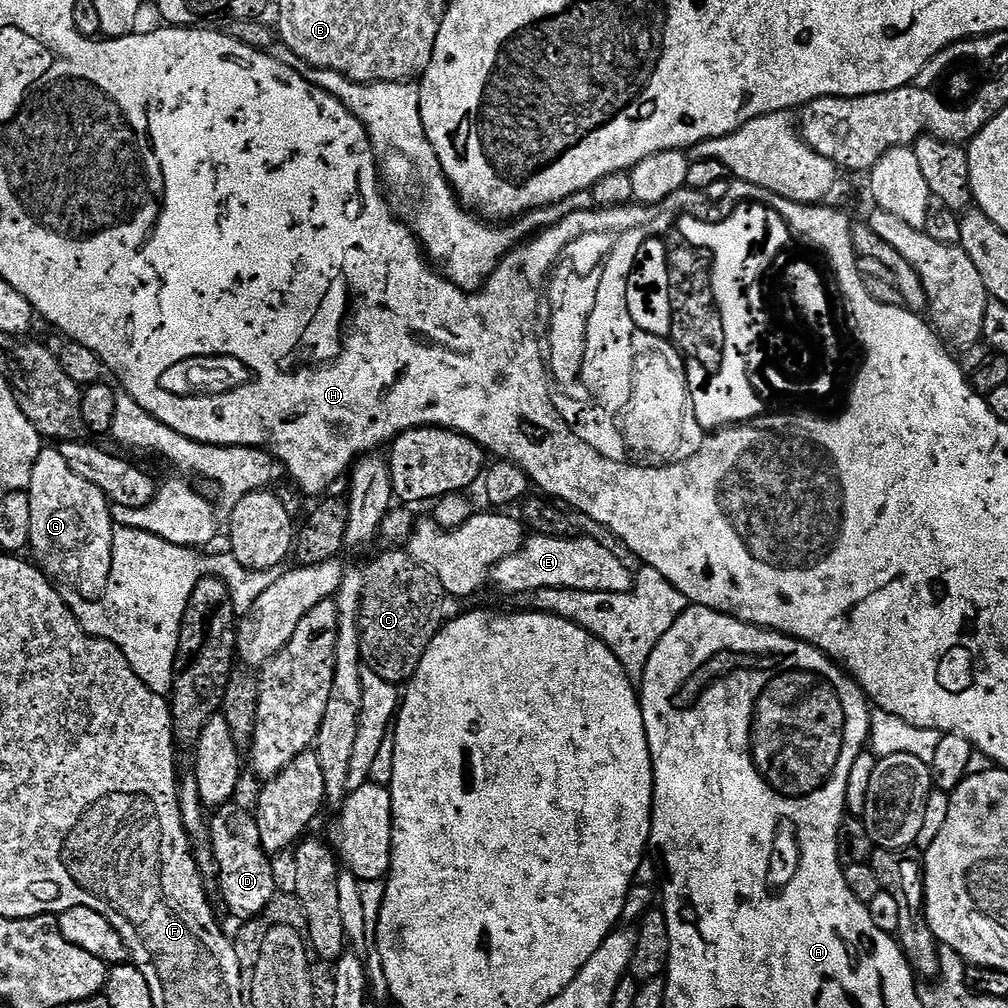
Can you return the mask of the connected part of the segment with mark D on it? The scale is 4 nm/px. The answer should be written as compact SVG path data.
M229 802L215 809L211 813L208 824L209 838L212 841L215 871L220 874L220 892L224 895L224 904L236 916L241 916L241 921L251 920L266 911L269 904L277 899L276 880L272 877L272 868L268 865L269 853L260 846L258 828L255 815L248 812L237 802Z

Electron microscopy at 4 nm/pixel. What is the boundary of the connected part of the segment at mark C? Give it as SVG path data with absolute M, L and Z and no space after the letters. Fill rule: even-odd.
M407 551L400 552L384 552L368 569L362 572L362 587L360 589L360 614L358 623L360 626L360 659L363 667L372 671L371 675L378 679L384 679L387 683L397 686L403 685L411 680L412 675L416 672L416 667L420 665L422 654L430 646L430 642L435 638L438 631L438 623L436 624L436 615L440 612L440 599L445 599L446 593L444 587L438 582L438 578L430 571L429 568L422 567L413 556L408 555Z

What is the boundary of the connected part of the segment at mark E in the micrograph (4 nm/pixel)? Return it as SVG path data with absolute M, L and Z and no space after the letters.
M532 534L514 554L502 558L494 565L490 573L490 584L500 592L525 592L525 594L531 594L543 588L568 588L571 592L631 592L634 572L620 559L619 555L611 553L589 536L577 535L575 538L569 538Z

